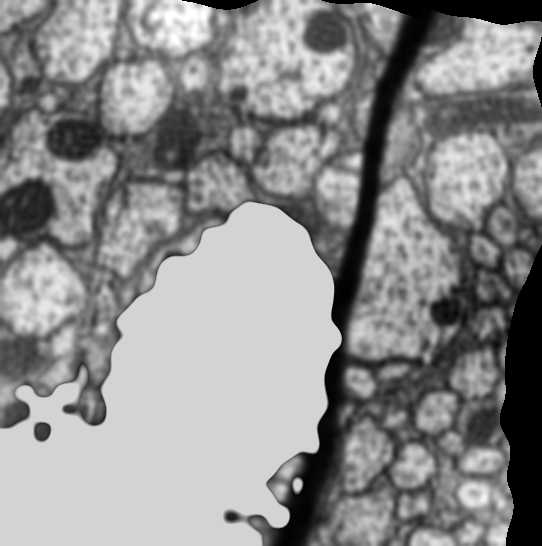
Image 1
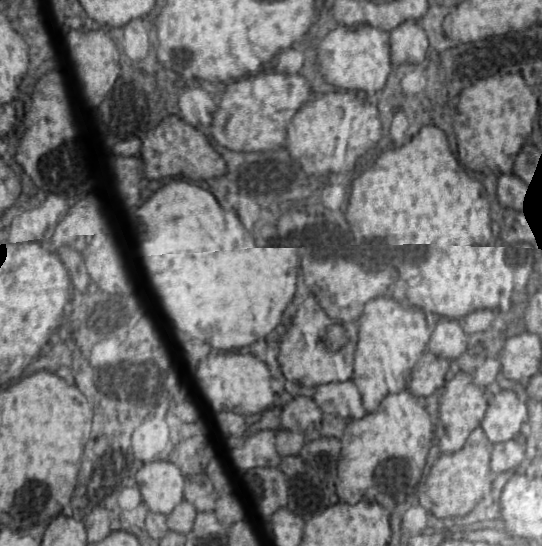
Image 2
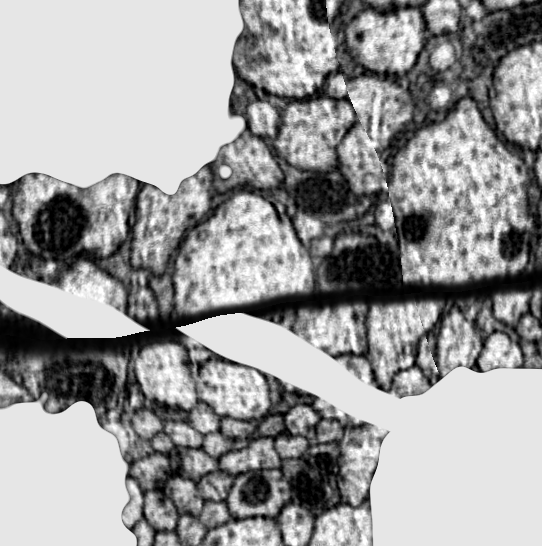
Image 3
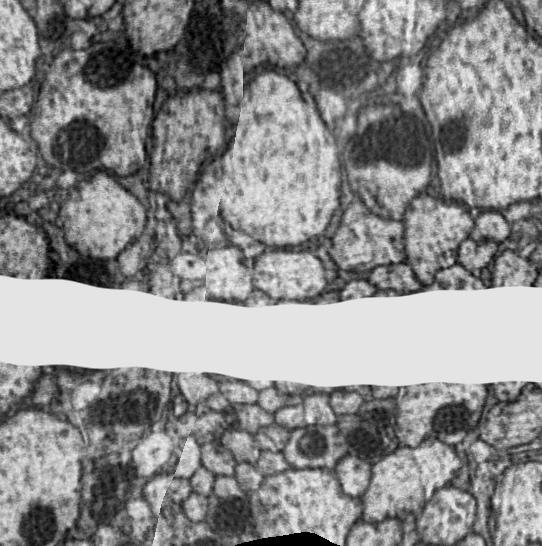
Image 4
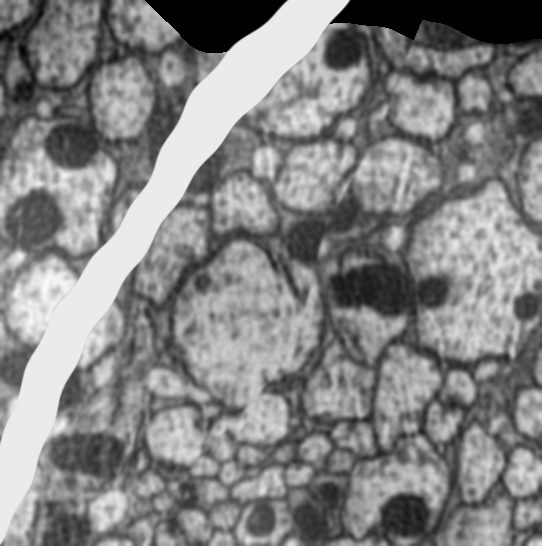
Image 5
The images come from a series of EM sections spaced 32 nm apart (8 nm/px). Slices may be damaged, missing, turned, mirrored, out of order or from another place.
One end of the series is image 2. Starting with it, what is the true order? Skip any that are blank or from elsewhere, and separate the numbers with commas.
2, 1, 5, 4, 3

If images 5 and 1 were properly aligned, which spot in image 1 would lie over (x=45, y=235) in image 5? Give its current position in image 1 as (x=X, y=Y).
(x=37, y=225)

